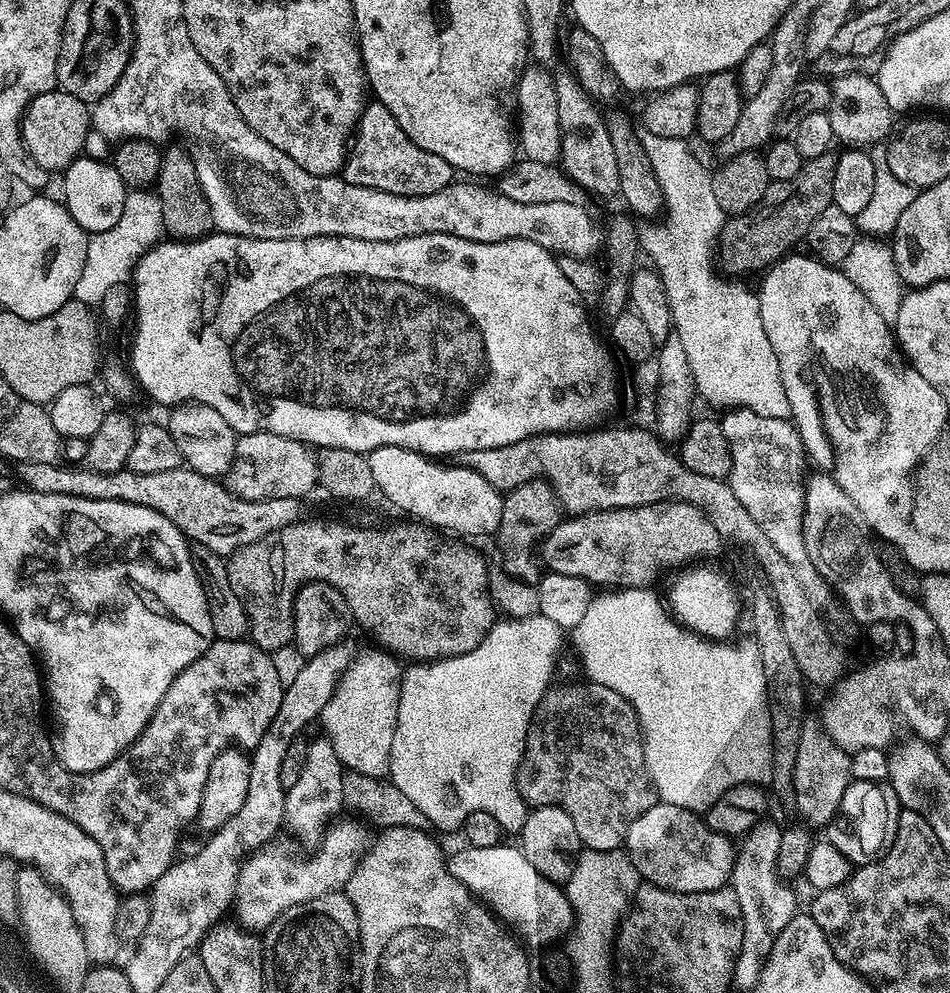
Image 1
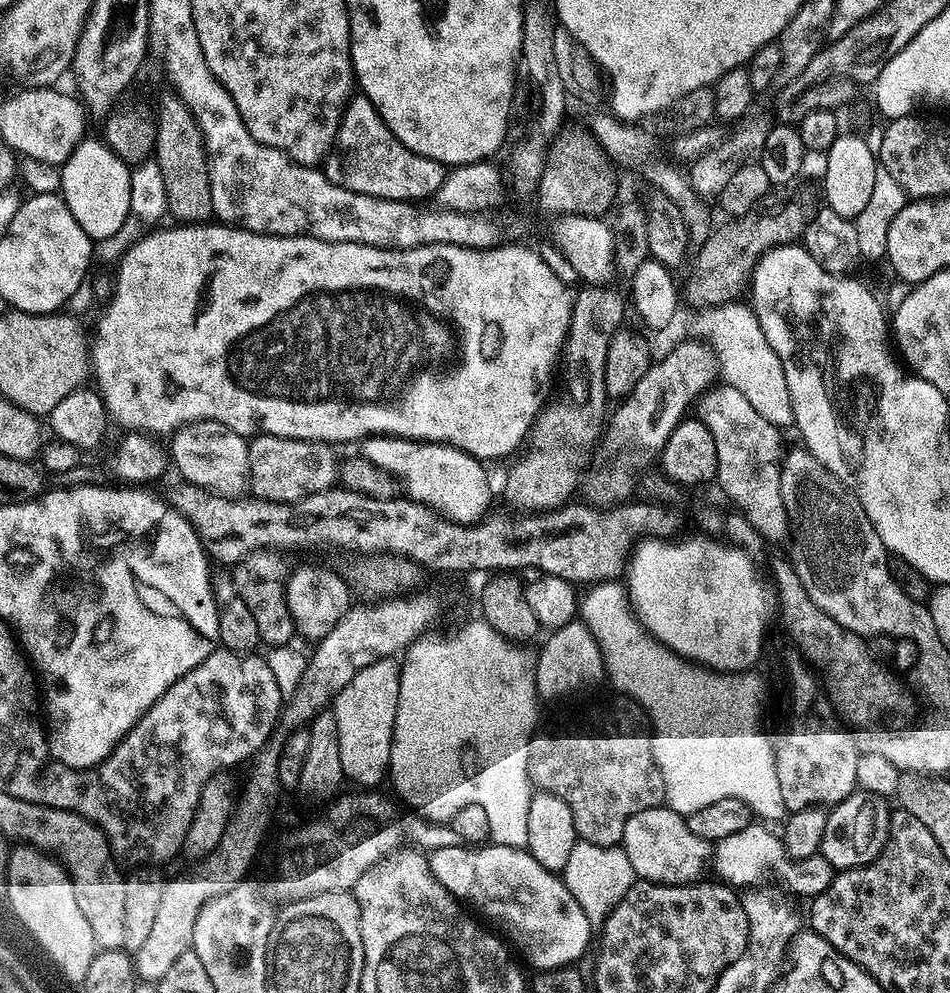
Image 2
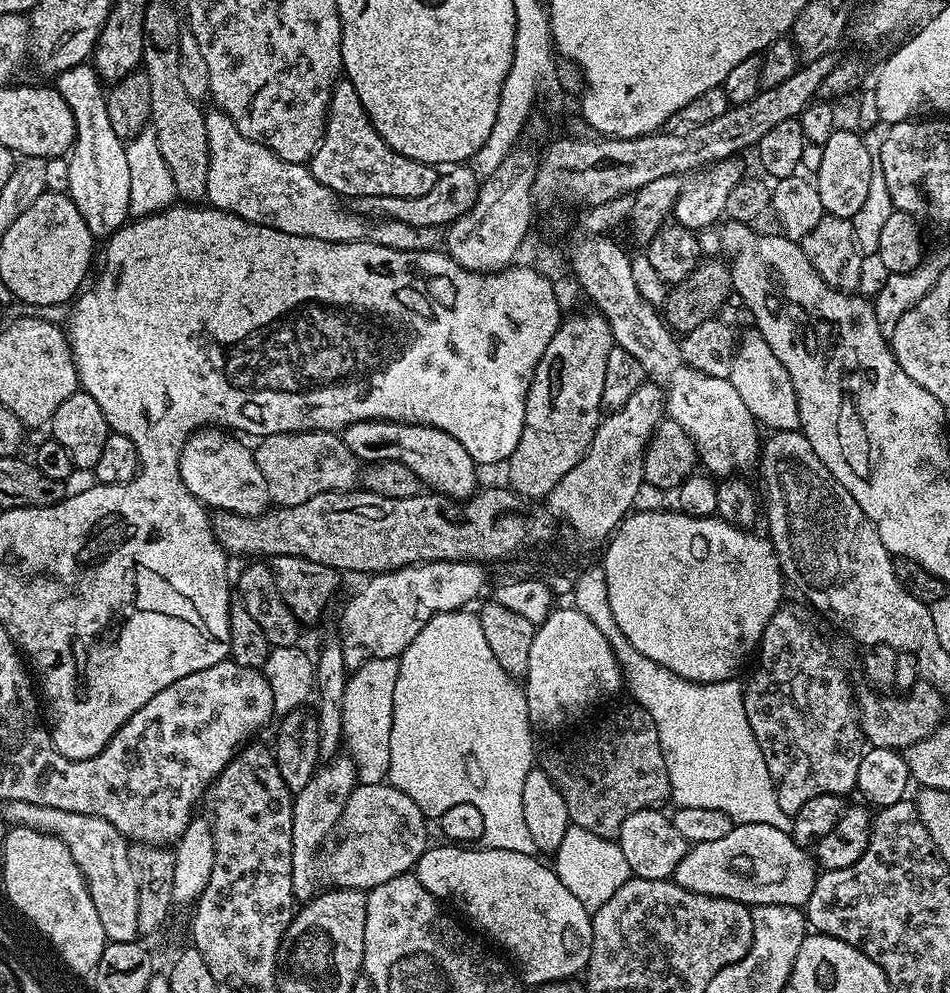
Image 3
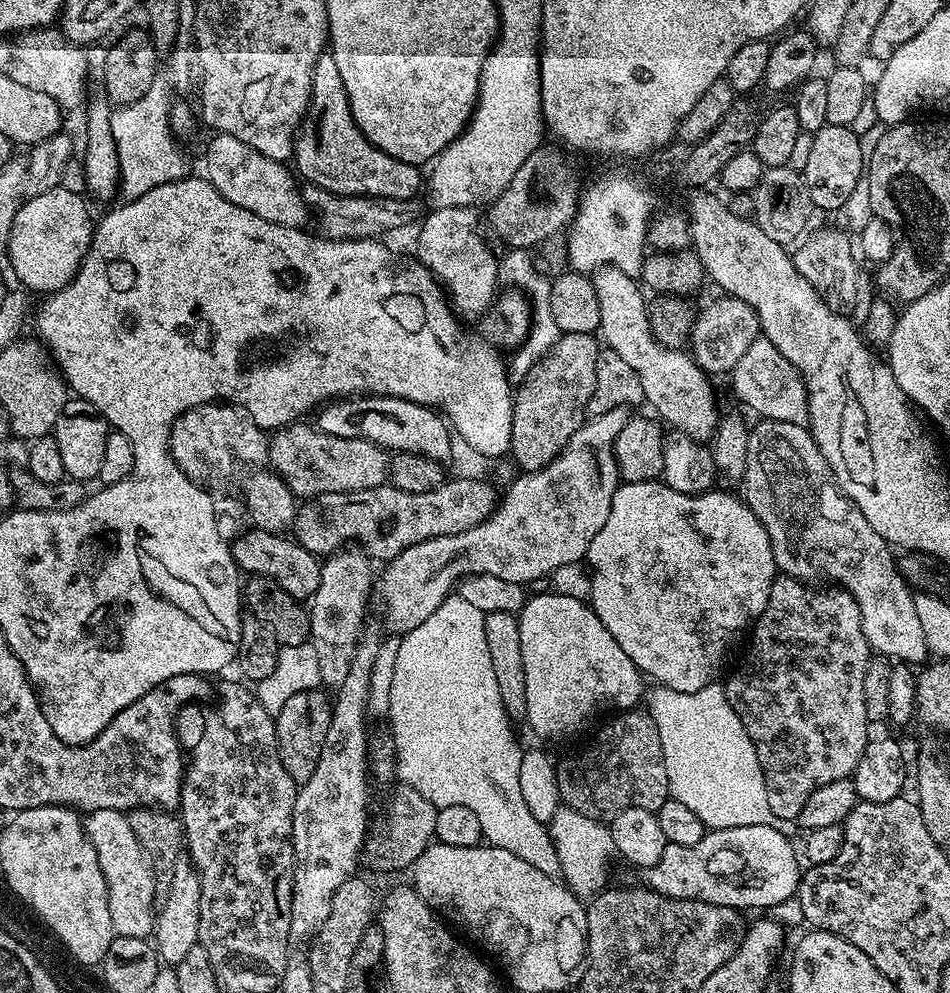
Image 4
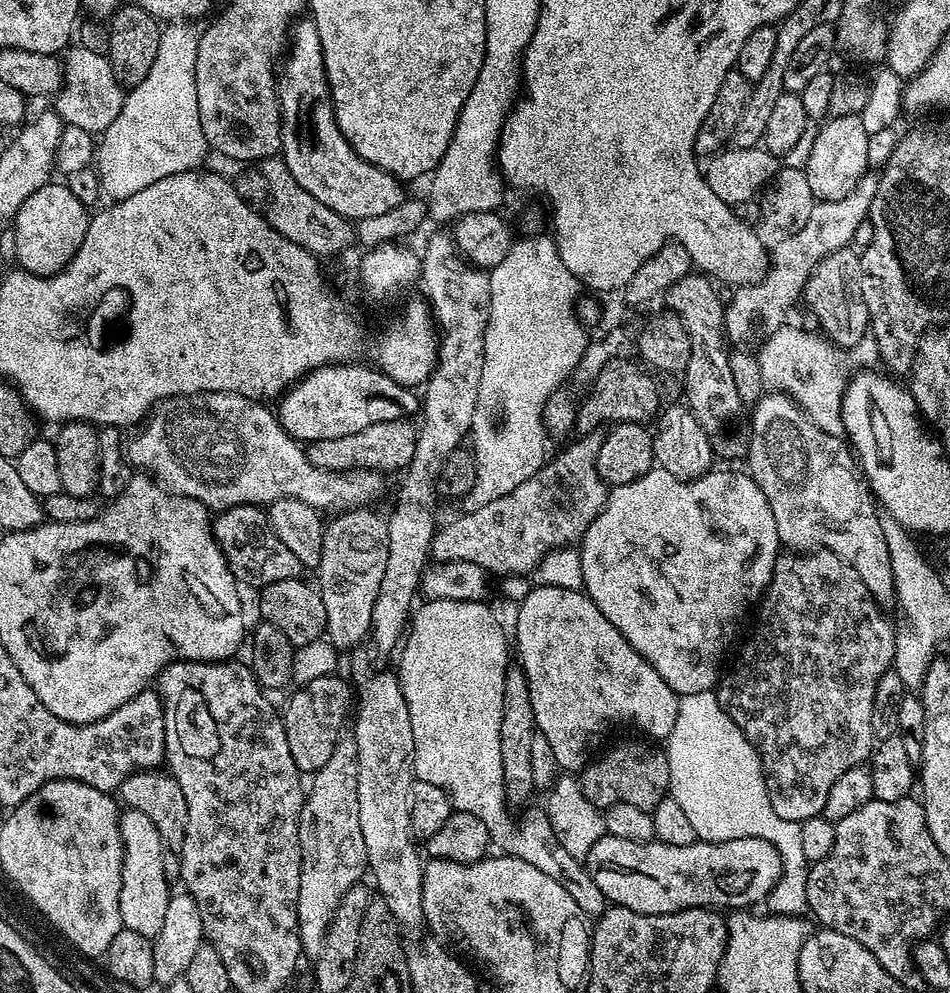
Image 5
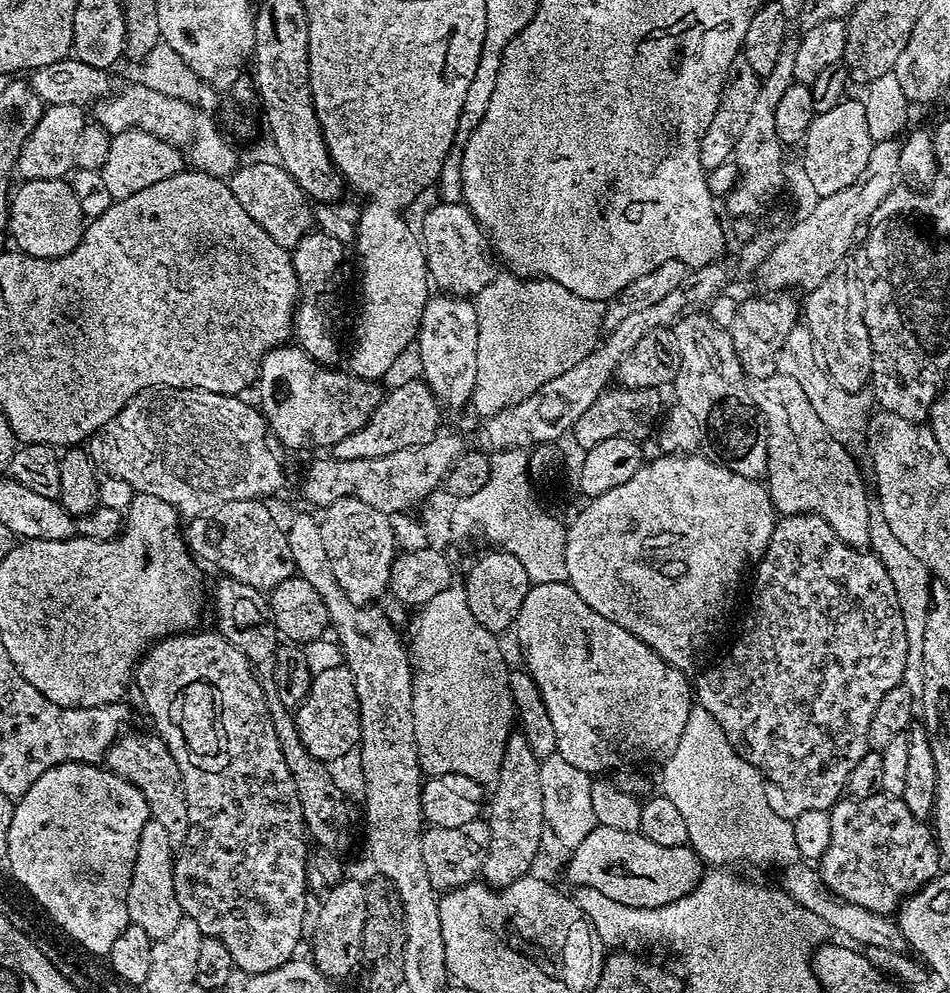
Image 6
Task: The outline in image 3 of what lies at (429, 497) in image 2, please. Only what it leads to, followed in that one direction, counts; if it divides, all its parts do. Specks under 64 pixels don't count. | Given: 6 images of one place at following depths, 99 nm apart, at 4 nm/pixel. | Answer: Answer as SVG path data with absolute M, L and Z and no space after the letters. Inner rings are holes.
M360 420L343 429L344 444L356 458L366 462L382 460L400 461L409 466L423 485L432 487L454 500L466 500L478 488L476 484L476 461L456 438L445 431L428 425L406 424L391 420Z

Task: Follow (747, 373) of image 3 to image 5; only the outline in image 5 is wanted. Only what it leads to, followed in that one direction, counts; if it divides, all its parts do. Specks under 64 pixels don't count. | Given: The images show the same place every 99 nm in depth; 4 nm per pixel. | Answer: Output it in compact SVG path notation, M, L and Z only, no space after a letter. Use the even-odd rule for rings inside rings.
M773 327L768 332L768 341L758 351L761 385L768 392L783 392L790 397L810 418L810 422L826 430L826 434L843 437L844 423L840 417L840 407L846 376L840 373L840 368L832 357L833 349L819 335L807 336L798 328L786 327Z

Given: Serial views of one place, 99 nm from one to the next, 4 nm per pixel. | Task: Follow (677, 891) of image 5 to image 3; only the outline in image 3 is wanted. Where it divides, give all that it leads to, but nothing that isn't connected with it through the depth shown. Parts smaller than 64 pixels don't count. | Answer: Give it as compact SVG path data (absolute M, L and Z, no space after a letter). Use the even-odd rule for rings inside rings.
M736 824L730 834L722 834L714 842L694 844L685 852L678 862L674 879L678 886L694 890L707 896L721 896L736 900L740 904L755 906L757 904L785 904L791 908L803 909L818 875L818 865L811 855L808 856L801 845L792 841L791 835L774 826L765 824Z

